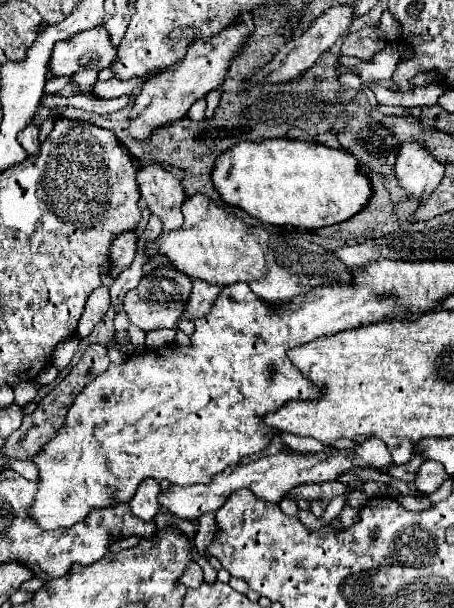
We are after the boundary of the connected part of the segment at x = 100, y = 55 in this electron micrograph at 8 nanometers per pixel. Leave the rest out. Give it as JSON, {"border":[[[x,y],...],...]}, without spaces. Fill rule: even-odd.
{"border":[[[98,25],[90,31],[82,31],[70,39],[58,41],[54,45],[54,53],[50,57],[50,69],[58,77],[70,77],[70,75],[74,75],[74,71],[80,71],[86,67],[90,67],[94,71],[102,71],[102,69],[110,67],[114,63],[114,59],[116,59],[116,49],[110,43],[110,35],[104,25]]]}

